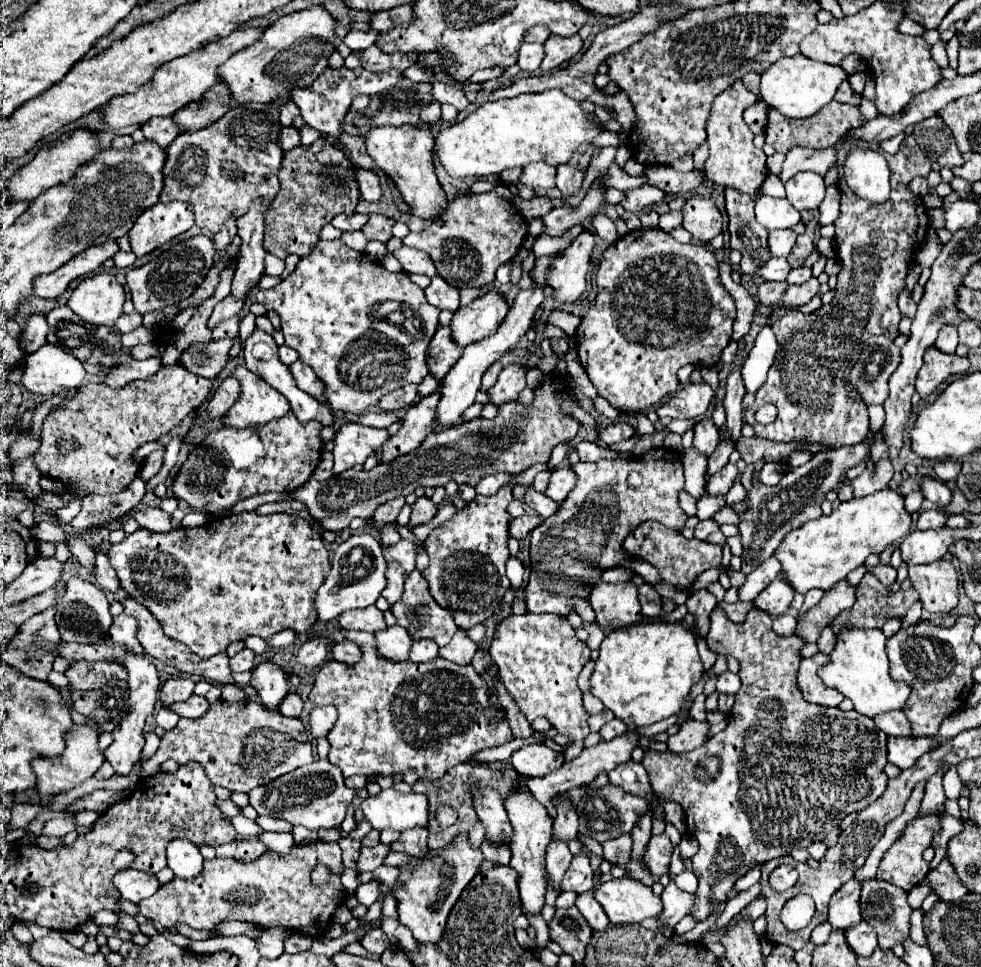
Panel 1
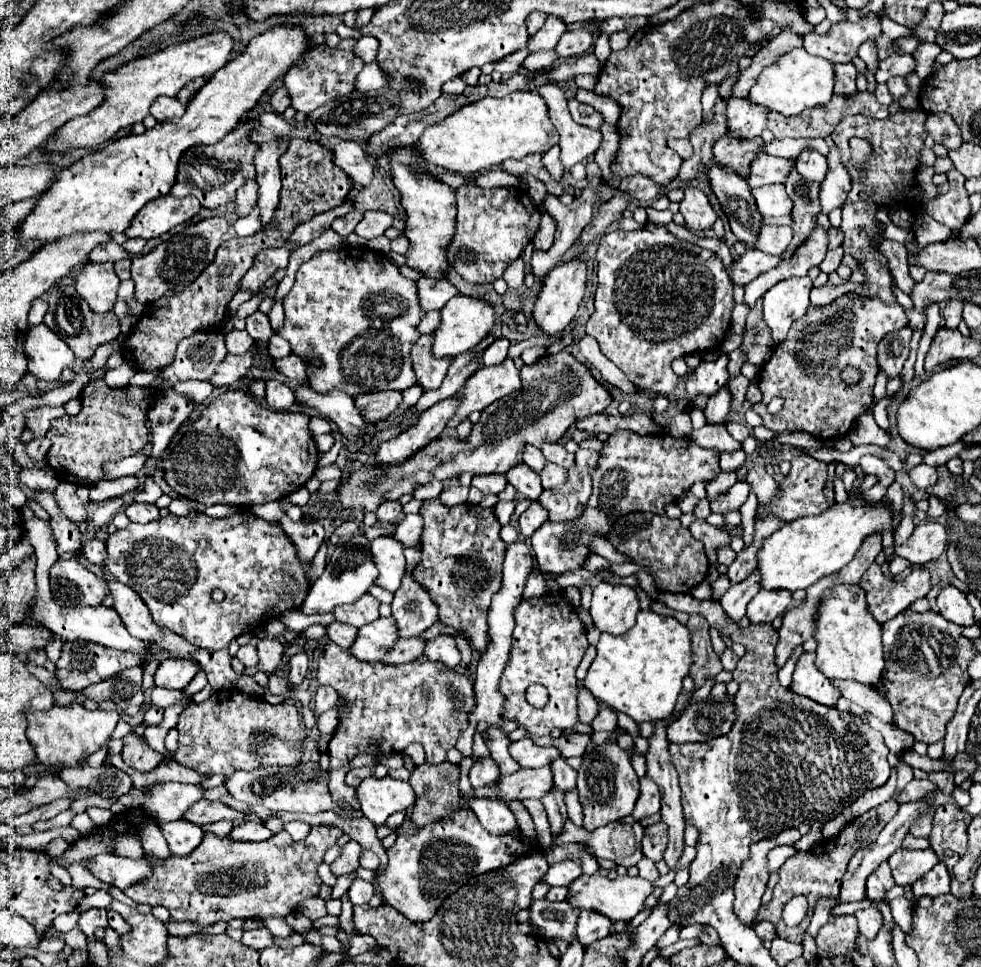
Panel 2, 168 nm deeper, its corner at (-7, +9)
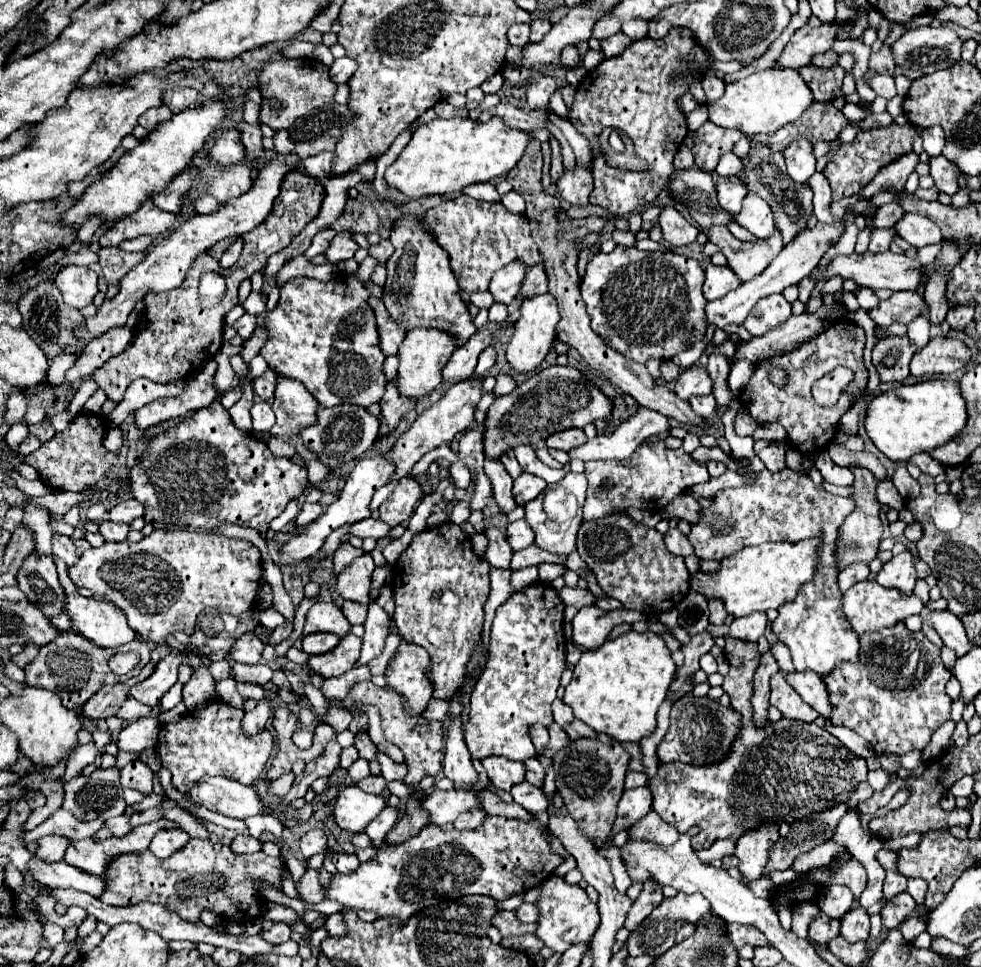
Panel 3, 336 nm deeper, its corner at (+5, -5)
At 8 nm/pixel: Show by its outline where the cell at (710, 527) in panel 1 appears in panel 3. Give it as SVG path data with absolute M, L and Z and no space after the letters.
M671 528L667 534L665 534L665 546L669 550L673 550L675 556L691 556L693 554L693 546L689 544L687 536L681 534L677 528Z

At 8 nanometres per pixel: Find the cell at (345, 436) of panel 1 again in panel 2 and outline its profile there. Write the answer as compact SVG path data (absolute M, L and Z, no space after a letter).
M299 386L295 390L295 398L297 398L297 404L311 406L319 410L323 418L329 418L331 422L335 422L341 434L351 442L357 440L359 434L367 432L367 422L361 416L361 410L353 404L351 396L345 396L345 392L319 394L309 386Z

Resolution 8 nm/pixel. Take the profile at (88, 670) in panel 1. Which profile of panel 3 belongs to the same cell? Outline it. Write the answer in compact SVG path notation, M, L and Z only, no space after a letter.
M61 630L61 634L55 638L55 642L49 642L49 646L41 646L35 660L31 660L25 666L25 682L29 686L37 686L37 688L55 692L69 710L75 710L75 708L81 708L101 686L125 682L127 678L137 676L141 672L141 668L149 662L151 648L147 646L147 642L143 638L135 638L133 650L141 652L141 662L129 674L115 676L109 670L107 662L117 652L117 648L101 648L101 646L89 642L85 636L81 636L75 630Z

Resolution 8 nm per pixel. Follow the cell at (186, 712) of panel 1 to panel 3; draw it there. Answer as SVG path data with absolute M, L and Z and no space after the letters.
M129 698L129 700L123 702L121 710L117 710L115 716L119 720L123 720L123 722L135 722L135 720L139 720L143 716L151 716L151 708L149 706L143 706L141 702L135 702L133 698Z

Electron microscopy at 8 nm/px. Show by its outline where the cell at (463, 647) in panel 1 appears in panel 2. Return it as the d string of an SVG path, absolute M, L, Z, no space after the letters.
M437 636L433 640L427 640L425 658L439 660L445 666L457 666L461 662L461 652L457 648L455 638L451 638L451 636Z

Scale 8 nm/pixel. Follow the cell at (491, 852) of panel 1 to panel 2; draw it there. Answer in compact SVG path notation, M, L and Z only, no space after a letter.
M475 798L469 806L477 814L479 822L491 834L515 834L515 832L519 832L519 824L515 820L515 814L509 810L507 804L501 804L499 800L489 800L489 798Z

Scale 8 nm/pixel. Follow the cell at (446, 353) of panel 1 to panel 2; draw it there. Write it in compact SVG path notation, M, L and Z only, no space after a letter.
M425 334L415 342L411 350L411 360L417 374L417 384L421 384L423 390L433 390L441 386L453 358L445 356L445 360L441 360L433 356L433 334Z

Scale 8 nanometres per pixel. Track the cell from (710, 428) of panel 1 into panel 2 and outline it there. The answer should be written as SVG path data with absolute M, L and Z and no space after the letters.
M721 388L715 396L711 396L709 402L707 402L707 408L703 410L705 418L707 418L707 424L725 424L729 404L731 404L731 394L725 388Z

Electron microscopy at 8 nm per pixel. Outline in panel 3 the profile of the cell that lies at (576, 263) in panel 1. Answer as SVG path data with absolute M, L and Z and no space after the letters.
M551 294L535 296L533 300L525 300L521 306L521 318L515 322L515 334L507 346L507 364L513 372L533 374L539 364L545 360L547 352L555 342L555 326L559 322L557 300Z

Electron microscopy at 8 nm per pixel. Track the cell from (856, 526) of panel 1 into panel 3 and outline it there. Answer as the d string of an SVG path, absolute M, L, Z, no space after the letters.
M817 538L801 540L797 544L789 542L767 542L761 546L747 546L745 550L721 560L721 566L713 572L691 574L691 590L703 594L707 600L721 600L727 614L733 618L747 616L751 612L765 612L769 608L779 608L787 600L795 598L801 584L813 578L817 566Z

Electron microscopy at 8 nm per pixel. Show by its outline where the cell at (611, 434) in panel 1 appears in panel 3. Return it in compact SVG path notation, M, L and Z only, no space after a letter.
M563 430L557 434L551 434L545 444L547 448L557 448L557 450L571 450L575 446L581 446L587 440L587 436L583 434L583 430Z

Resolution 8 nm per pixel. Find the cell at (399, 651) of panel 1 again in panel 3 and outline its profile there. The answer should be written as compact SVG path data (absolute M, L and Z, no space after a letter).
M349 632L341 638L341 642L331 652L309 656L305 666L311 672L321 674L323 678L339 676L355 666L357 658L359 658L359 650L361 650L361 638L357 638Z

